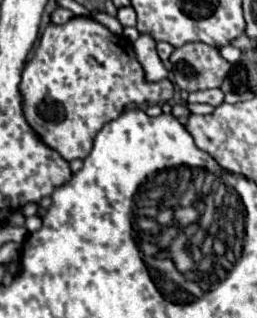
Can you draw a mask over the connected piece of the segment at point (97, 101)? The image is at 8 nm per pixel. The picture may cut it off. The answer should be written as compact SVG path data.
M73 18L63 26L63 44L53 46L53 58L31 58L23 70L21 80L23 112L33 130L43 138L47 146L57 150L65 160L87 158L93 148L93 138L105 122L121 116L131 104L163 104L173 96L173 84L169 80L147 82L141 64L135 58L133 46L127 38L115 36L103 24L93 18Z

